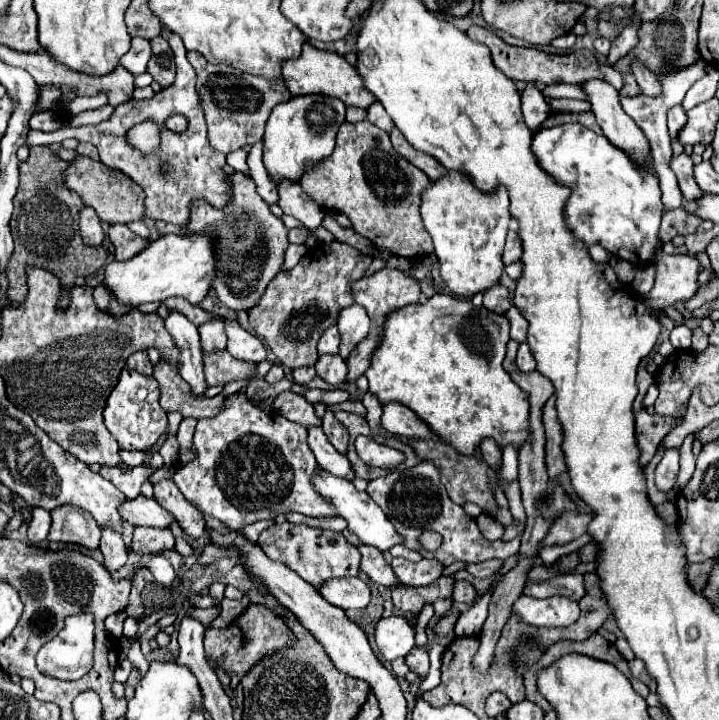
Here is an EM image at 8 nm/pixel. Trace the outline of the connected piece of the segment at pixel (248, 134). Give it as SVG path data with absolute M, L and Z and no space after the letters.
M188 51L188 61L196 69L196 91L202 99L202 107L206 113L208 139L218 151L230 153L240 147L258 143L264 135L264 125L272 113L272 107L292 97L282 81L270 83L266 79L240 73L238 69L228 65L212 65L196 51Z

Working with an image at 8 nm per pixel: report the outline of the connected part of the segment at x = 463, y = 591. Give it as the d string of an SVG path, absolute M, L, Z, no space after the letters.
M456 581L456 583L454 583L452 601L460 601L460 603L472 605L474 599L476 599L476 589L474 589L468 581Z

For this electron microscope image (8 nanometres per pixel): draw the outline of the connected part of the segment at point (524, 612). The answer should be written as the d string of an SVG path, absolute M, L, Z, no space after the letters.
M522 595L514 603L514 611L524 623L534 627L568 627L580 615L578 603L562 595L554 595L548 599Z

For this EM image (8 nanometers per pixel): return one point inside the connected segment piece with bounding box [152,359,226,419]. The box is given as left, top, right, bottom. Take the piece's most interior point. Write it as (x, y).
(174, 395)

